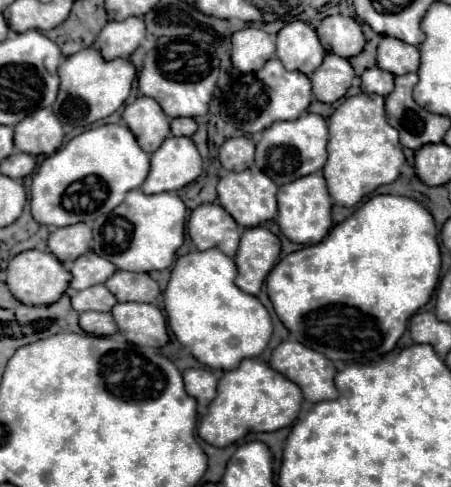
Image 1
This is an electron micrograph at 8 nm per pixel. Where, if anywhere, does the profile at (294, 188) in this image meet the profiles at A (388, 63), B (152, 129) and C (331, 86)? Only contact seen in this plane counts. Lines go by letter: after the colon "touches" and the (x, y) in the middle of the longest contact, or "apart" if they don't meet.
A: apart
B: apart
C: apart

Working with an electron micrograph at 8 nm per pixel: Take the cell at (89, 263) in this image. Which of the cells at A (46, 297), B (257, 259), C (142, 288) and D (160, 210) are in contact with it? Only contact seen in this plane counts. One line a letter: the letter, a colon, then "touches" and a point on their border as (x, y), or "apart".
A: touches (71, 278)
B: apart
C: touches (110, 276)
D: touches (109, 261)

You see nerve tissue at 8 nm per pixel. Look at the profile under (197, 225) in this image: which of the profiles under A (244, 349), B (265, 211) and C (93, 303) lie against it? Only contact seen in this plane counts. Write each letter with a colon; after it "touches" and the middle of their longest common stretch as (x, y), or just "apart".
A: touches (212, 248)
B: touches (230, 215)
C: apart

